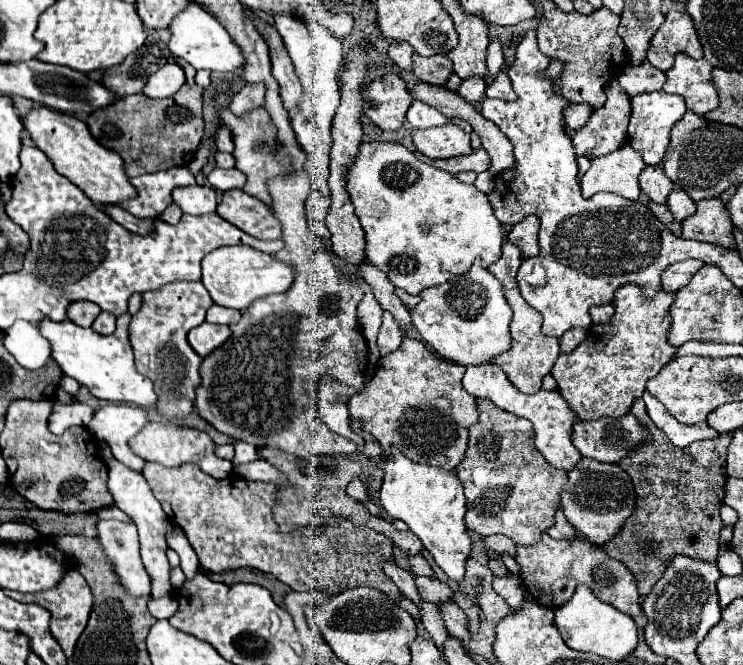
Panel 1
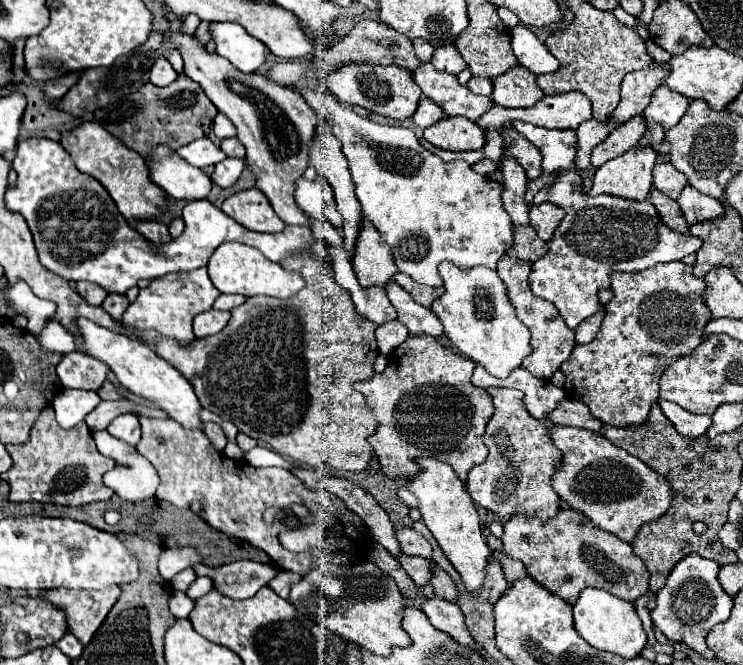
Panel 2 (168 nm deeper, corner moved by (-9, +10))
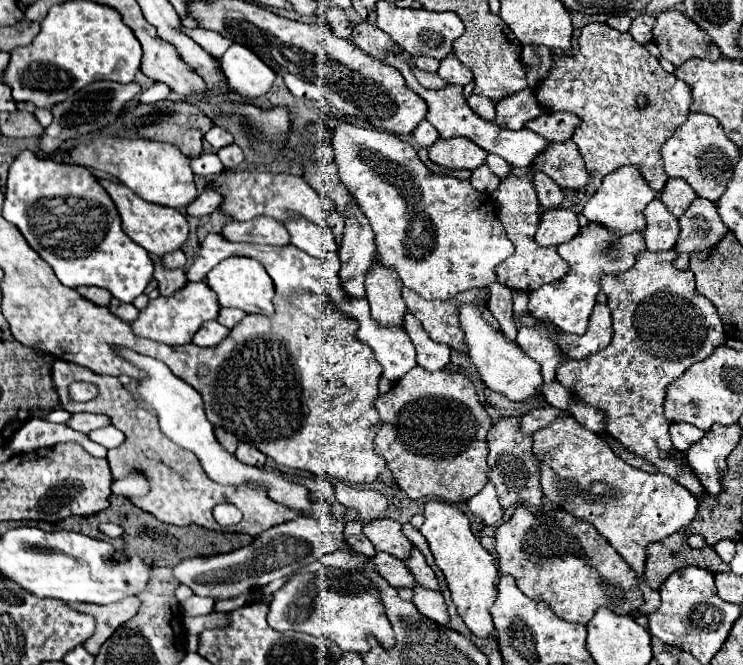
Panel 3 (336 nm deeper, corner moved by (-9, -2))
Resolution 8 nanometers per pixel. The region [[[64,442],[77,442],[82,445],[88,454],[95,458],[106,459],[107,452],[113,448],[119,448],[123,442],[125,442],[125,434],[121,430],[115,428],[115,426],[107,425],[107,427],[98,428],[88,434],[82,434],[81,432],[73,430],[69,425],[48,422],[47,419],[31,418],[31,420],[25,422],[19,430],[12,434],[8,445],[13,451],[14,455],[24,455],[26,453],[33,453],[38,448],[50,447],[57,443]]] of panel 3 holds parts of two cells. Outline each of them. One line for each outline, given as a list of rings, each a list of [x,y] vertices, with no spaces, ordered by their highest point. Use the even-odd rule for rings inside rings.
[[[39,417],[31,418],[15,431],[8,445],[14,455],[24,455],[33,453],[38,448],[64,442],[77,442],[91,456],[106,459],[107,448],[93,442],[88,434],[73,430],[67,423],[55,424]]]
[[[112,425],[93,430],[93,432],[88,433],[88,435],[93,442],[104,446],[108,451],[113,448],[119,448],[121,444],[125,442],[124,432],[121,432],[121,430]]]

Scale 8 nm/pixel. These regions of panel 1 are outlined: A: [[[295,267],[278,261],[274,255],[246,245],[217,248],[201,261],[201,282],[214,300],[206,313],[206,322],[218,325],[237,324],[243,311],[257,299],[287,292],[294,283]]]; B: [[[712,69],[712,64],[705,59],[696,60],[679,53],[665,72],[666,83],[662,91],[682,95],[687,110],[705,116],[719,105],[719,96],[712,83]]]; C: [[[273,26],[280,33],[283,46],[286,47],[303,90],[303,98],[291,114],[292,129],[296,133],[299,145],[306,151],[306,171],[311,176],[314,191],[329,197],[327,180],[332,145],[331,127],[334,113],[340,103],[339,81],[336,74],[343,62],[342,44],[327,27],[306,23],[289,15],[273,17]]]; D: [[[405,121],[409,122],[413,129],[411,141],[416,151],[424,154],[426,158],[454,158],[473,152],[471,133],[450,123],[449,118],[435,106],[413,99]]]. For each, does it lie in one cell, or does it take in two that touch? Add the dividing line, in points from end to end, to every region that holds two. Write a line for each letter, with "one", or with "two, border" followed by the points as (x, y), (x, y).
A: two, border (215, 303), (234, 307), (241, 313)
B: one
C: one
D: two, border (449, 123), (431, 127), (413, 129)

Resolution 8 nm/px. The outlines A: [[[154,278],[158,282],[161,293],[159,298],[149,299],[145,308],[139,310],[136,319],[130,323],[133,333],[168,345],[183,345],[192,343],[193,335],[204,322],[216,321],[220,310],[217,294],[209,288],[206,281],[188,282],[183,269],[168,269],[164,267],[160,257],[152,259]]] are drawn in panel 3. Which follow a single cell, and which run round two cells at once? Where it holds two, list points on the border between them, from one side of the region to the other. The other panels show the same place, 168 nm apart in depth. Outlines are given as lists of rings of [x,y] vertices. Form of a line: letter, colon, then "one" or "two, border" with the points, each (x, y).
A: two, border (187, 281), (171, 295), (161, 296)

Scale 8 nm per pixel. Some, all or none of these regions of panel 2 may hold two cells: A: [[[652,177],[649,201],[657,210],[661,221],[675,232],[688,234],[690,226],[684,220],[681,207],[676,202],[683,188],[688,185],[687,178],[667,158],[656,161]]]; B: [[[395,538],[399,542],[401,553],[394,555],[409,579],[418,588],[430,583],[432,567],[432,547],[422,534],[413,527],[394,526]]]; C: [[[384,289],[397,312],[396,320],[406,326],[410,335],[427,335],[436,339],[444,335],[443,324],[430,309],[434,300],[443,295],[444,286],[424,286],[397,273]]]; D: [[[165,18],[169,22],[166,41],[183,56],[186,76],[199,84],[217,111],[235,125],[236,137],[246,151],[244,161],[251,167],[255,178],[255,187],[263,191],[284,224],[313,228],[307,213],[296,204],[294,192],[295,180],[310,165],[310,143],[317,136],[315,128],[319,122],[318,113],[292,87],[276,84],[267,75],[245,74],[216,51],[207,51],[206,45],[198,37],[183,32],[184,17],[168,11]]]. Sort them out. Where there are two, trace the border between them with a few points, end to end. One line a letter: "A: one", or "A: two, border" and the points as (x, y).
A: two, border (652, 187), (654, 186), (676, 200)
B: two, border (401, 553), (416, 555), (431, 559)
C: two, border (392, 281), (398, 283), (419, 303), (429, 309)
D: one

